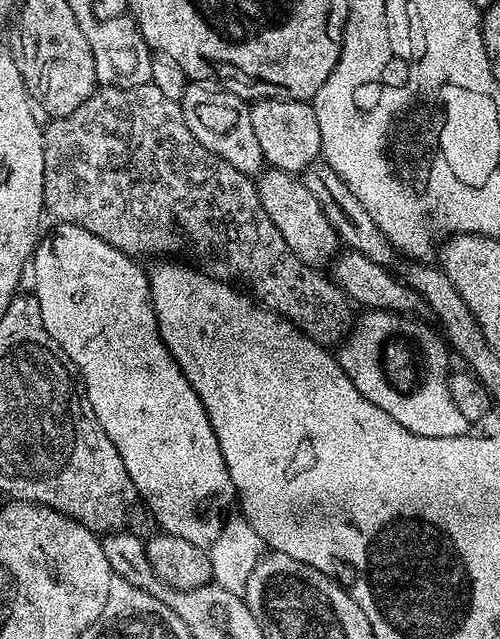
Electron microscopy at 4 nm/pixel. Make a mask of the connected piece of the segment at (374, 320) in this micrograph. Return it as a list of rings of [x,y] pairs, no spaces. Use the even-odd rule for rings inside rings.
[[[366,310],[363,318],[353,323],[350,333],[346,335],[344,341],[337,347],[336,357],[340,368],[356,384],[356,392],[364,396],[364,400],[372,400],[376,408],[381,408],[383,412],[388,412],[400,428],[408,428],[416,436],[428,436],[429,438],[464,438],[467,437],[472,423],[464,420],[463,414],[456,408],[452,400],[452,392],[448,388],[448,380],[452,372],[444,372],[444,368],[452,368],[452,356],[444,356],[448,349],[445,337],[434,340],[432,344],[426,344],[428,354],[430,354],[430,378],[428,380],[418,380],[418,390],[412,398],[406,394],[394,394],[382,380],[380,370],[382,364],[380,360],[386,360],[388,346],[394,338],[434,338],[439,331],[433,325],[425,326],[422,322],[417,322],[417,317],[396,314],[393,310]],[[434,348],[440,348],[434,350]]]

